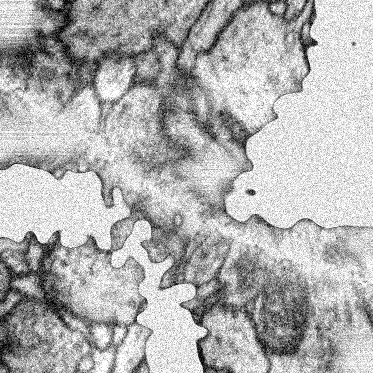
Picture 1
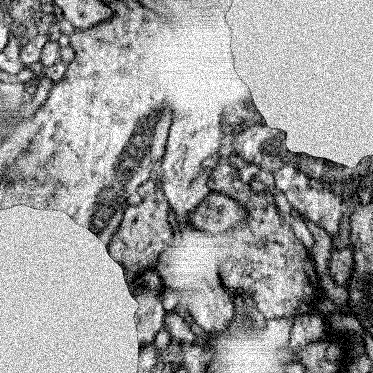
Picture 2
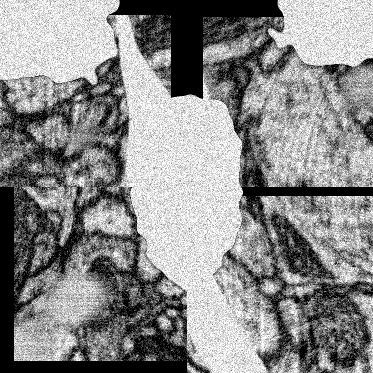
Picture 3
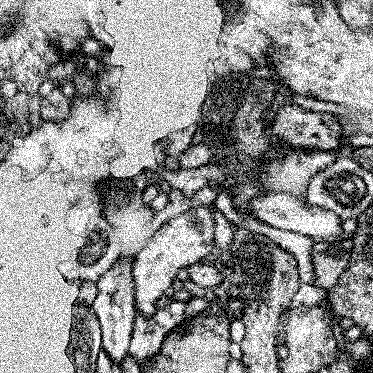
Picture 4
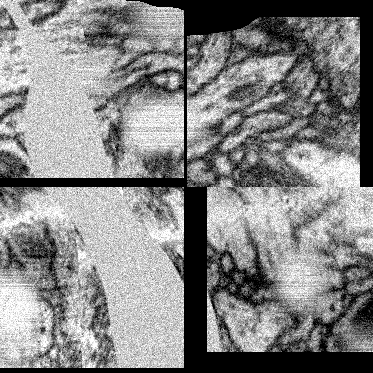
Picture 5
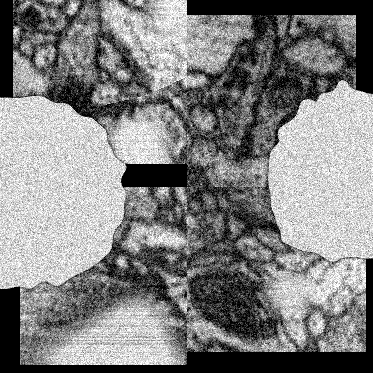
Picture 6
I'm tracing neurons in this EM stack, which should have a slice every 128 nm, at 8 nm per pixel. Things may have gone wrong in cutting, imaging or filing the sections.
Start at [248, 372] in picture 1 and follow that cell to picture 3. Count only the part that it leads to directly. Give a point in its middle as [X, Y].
[244, 319]

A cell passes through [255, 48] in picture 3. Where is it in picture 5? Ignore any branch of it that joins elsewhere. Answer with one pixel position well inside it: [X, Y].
[151, 64]

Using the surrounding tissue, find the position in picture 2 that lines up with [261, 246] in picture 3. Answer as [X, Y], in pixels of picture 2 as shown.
[125, 231]

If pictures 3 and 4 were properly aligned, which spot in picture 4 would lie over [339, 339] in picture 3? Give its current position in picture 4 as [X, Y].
[84, 350]

